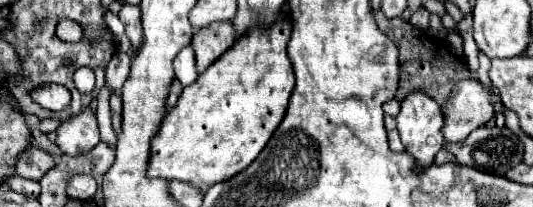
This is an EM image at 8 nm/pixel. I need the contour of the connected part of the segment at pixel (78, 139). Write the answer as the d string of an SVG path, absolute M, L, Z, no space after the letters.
M84 107L78 115L62 121L56 133L56 145L66 155L84 155L100 143L96 115L90 107Z

